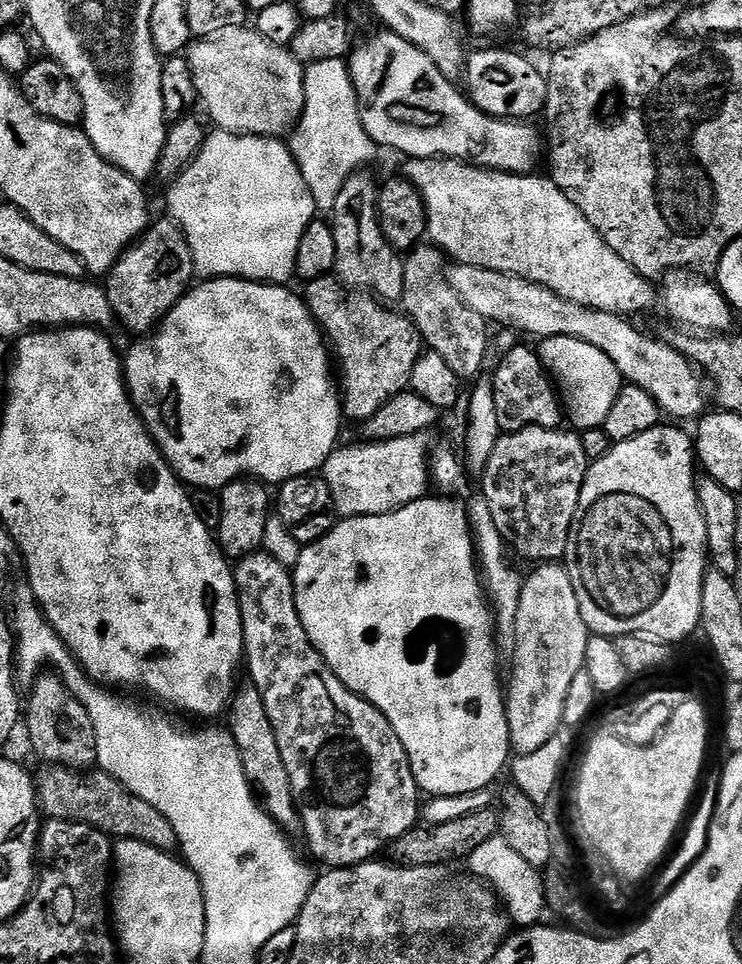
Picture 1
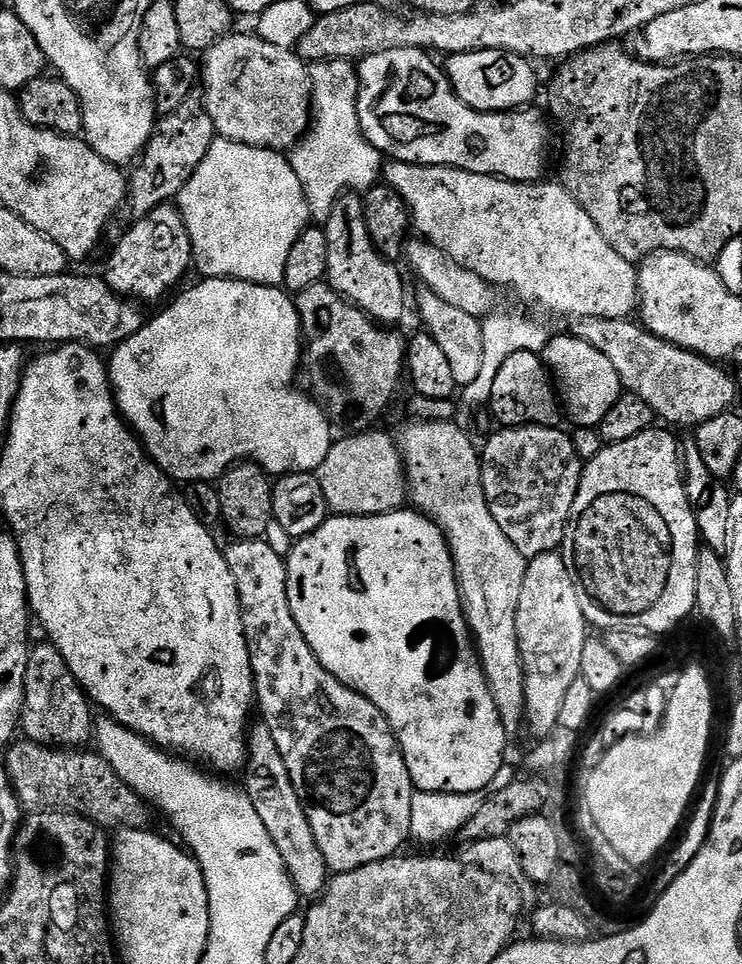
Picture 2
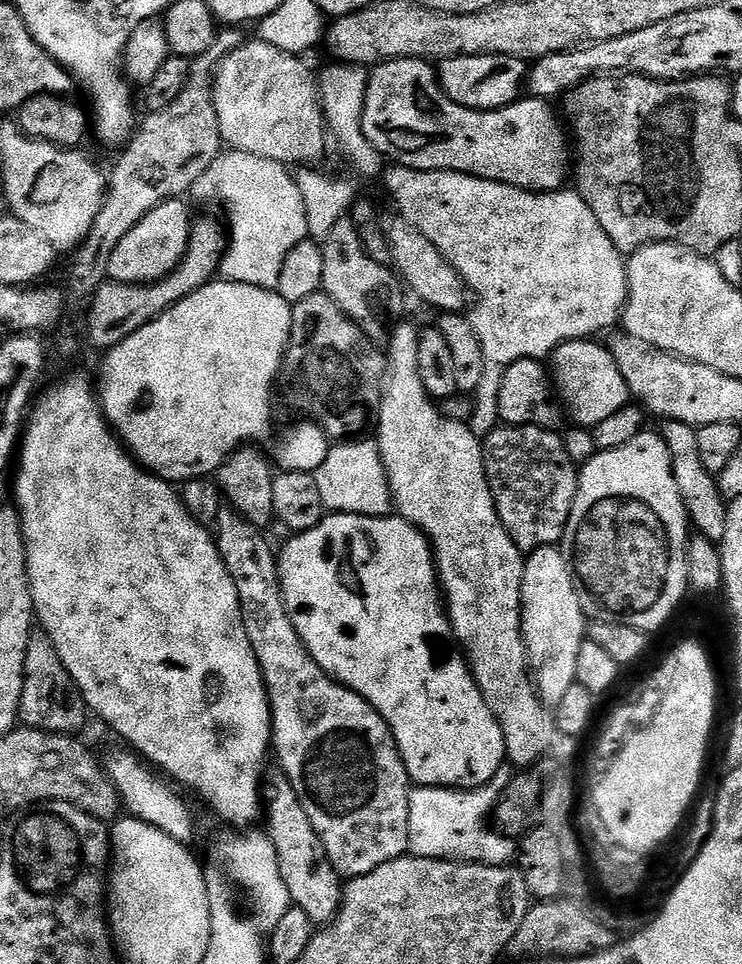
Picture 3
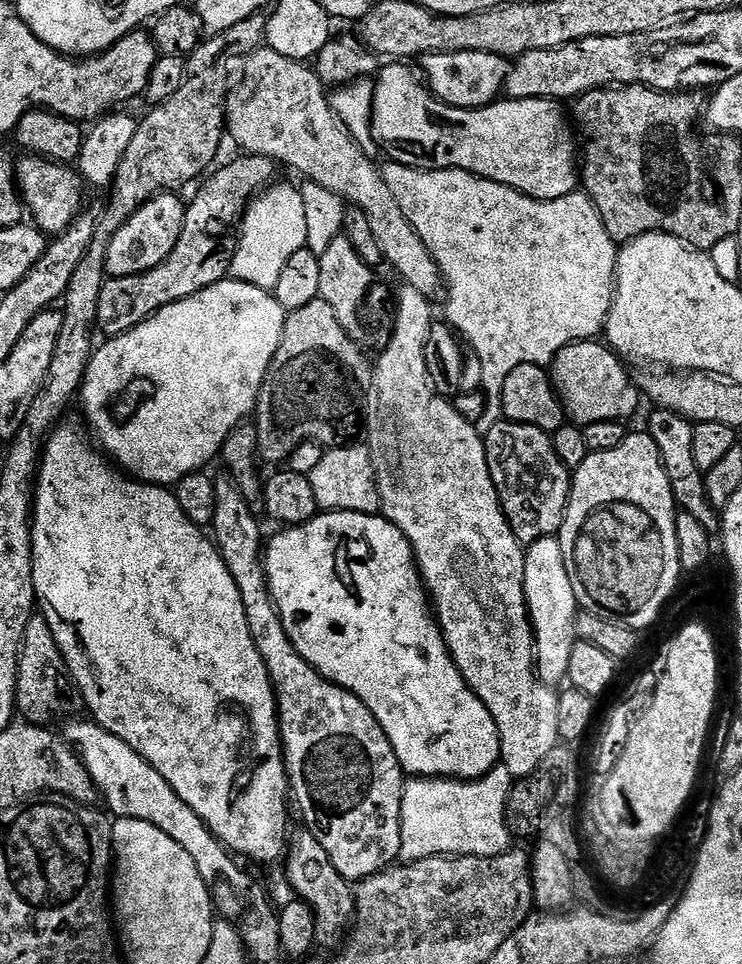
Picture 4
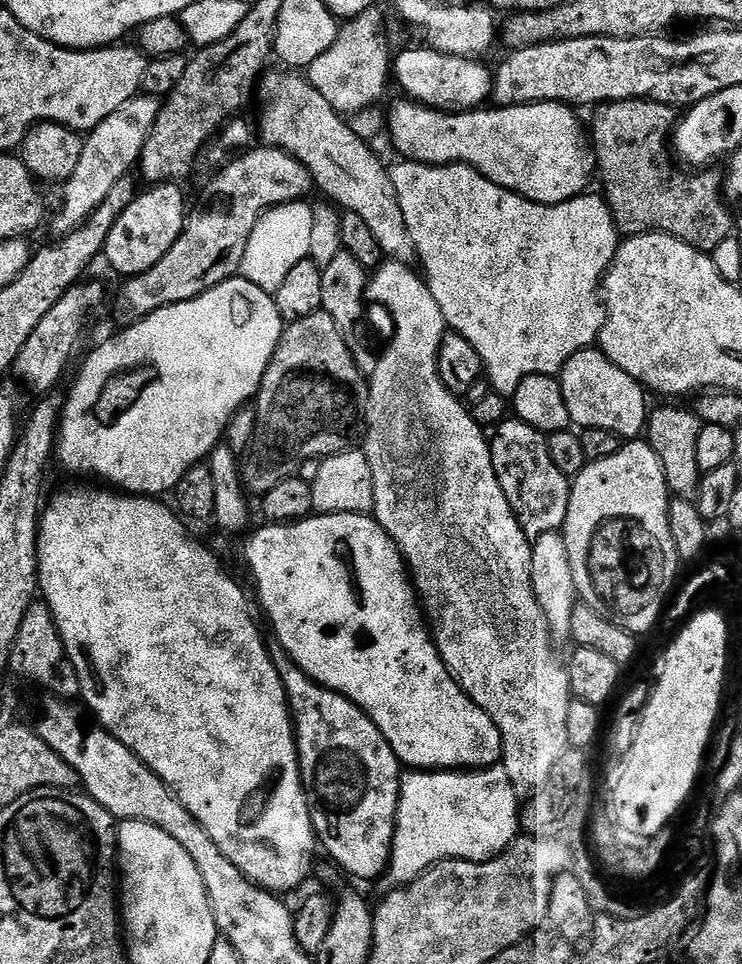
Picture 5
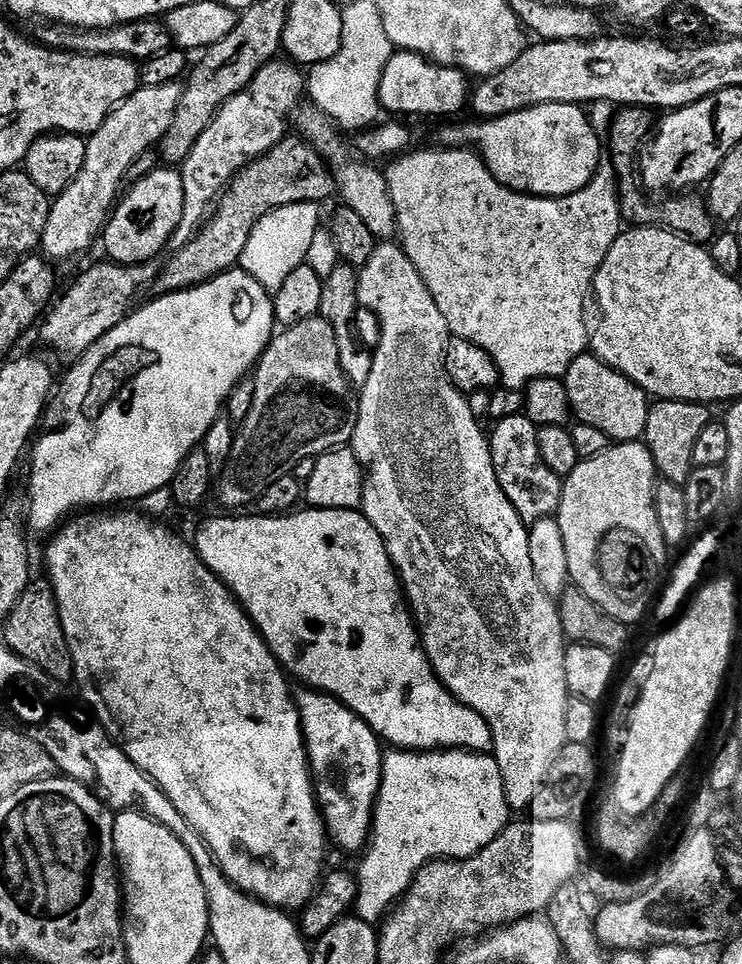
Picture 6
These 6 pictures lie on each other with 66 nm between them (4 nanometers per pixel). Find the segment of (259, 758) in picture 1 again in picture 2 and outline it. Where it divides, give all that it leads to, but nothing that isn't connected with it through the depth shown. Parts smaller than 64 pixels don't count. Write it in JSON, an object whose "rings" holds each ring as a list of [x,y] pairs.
{"rings":[[[262,722],[253,723],[248,733],[248,759],[242,769],[243,776],[243,791],[254,806],[254,814],[258,814],[262,826],[266,826],[266,834],[274,838],[274,846],[278,846],[278,854],[282,854],[282,862],[297,893],[301,897],[319,897],[330,879],[326,858],[322,858],[322,850],[318,850],[314,830],[310,830],[310,818],[306,818],[298,790],[294,790],[294,782],[290,782],[290,770],[286,770],[286,762],[274,743],[274,734],[270,734]]]}

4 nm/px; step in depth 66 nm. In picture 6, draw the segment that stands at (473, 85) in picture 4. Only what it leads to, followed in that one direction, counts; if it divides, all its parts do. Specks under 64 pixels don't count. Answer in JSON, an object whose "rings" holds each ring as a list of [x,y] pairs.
{"rings":[[[397,51],[393,53],[386,68],[383,70],[379,84],[378,99],[383,111],[394,114],[408,114],[410,116],[452,116],[460,113],[469,103],[472,90],[469,86],[469,77],[457,68],[440,66],[429,59],[414,52]]]}

